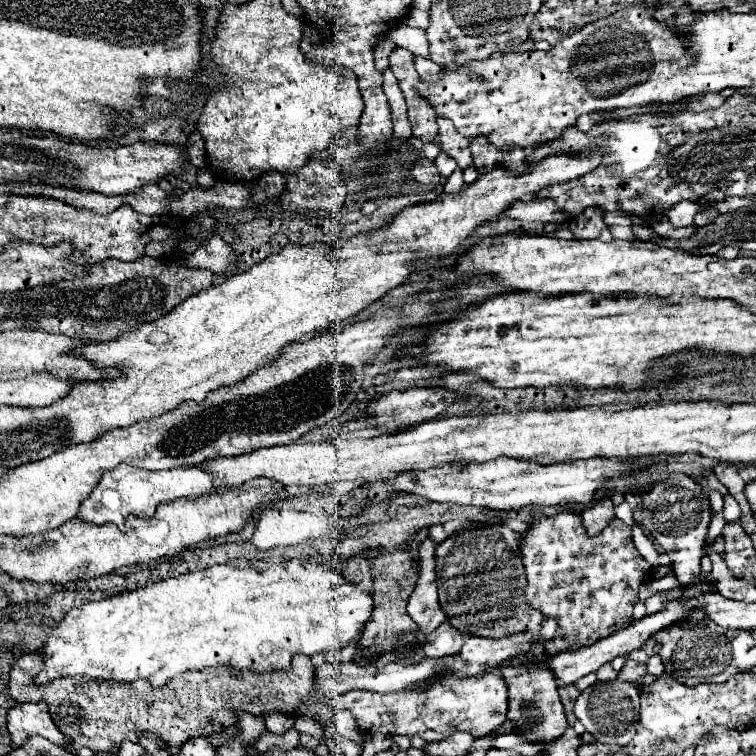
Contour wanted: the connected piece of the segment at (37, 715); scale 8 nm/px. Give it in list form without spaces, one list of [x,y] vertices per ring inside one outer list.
[[[46,702],[16,704],[8,710],[8,732],[12,736],[12,748],[24,744],[26,738],[40,734],[58,746],[66,746],[68,740],[54,726]]]

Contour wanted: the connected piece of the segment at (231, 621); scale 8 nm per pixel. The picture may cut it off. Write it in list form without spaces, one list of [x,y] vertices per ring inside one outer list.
[[[234,560],[228,564],[220,564],[220,566],[210,566],[206,570],[200,572],[188,572],[184,576],[178,578],[168,578],[168,580],[160,580],[154,584],[146,584],[142,588],[136,588],[132,592],[126,592],[122,596],[112,596],[100,602],[88,602],[82,604],[78,608],[72,608],[64,620],[60,622],[60,626],[56,626],[50,636],[44,642],[42,648],[42,658],[44,658],[44,668],[38,672],[38,676],[34,678],[36,684],[48,684],[56,678],[62,676],[88,676],[94,680],[136,680],[136,678],[148,678],[152,682],[152,686],[162,686],[168,680],[188,672],[188,670],[202,670],[208,666],[232,666],[232,668],[240,668],[240,670],[254,670],[254,672],[268,672],[268,670],[288,670],[290,668],[290,660],[294,654],[318,654],[318,652],[328,652],[328,650],[340,650],[342,646],[346,646],[350,640],[354,640],[358,634],[362,634],[364,624],[370,620],[374,608],[374,600],[368,592],[358,590],[352,582],[348,582],[342,574],[320,566],[320,564],[312,564],[312,562],[304,562],[304,560],[286,560],[280,564],[268,564],[262,560]]]

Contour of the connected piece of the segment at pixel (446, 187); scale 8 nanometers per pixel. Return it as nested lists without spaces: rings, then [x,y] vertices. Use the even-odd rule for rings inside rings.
[[[457,169],[455,170],[447,179],[446,183],[443,185],[443,191],[448,194],[455,194],[459,192],[463,185],[463,170]]]

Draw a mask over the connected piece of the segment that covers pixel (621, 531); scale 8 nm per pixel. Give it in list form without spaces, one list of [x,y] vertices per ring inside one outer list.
[[[568,510],[554,516],[536,516],[530,532],[522,538],[520,550],[528,578],[528,586],[524,592],[528,604],[532,608],[538,608],[544,616],[552,616],[558,620],[558,634],[552,642],[548,642],[546,654],[590,646],[596,640],[624,628],[632,620],[632,606],[638,602],[638,588],[648,578],[650,564],[636,550],[630,528],[622,520],[614,518],[606,530],[602,530],[594,538],[588,538],[576,512]]]

